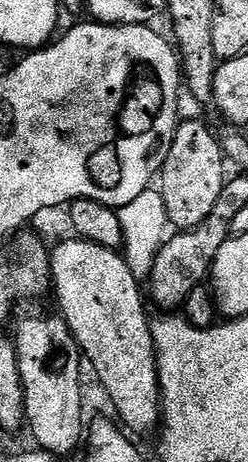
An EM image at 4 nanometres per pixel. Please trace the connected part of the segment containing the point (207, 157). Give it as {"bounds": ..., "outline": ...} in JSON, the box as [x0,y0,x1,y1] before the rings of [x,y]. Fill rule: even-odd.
{"bounds":[160,121,227,231],"outline":[[[179,121],[168,160],[162,165],[160,175],[166,221],[175,231],[191,230],[204,224],[212,208],[216,208],[220,192],[227,184],[225,165],[227,163],[224,161],[222,143],[217,133],[214,135],[202,122]]]}

